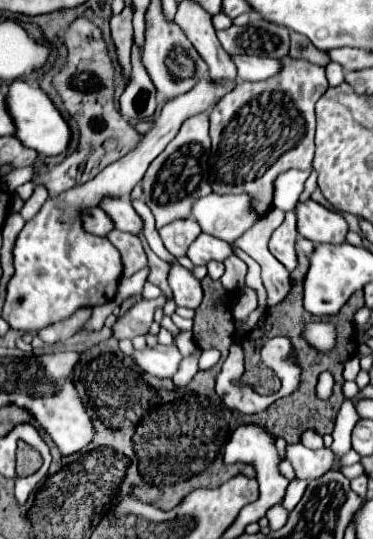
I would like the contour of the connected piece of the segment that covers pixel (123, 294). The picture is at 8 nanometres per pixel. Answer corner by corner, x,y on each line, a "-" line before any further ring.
146,267
146,269
142,269
140,273
134,273
132,277
122,277
120,279
120,287
118,287
118,295
116,295
116,303
120,305
126,297
130,297
130,295
140,295
142,293
142,285
146,283
146,277
148,277
148,273
150,273
150,269

